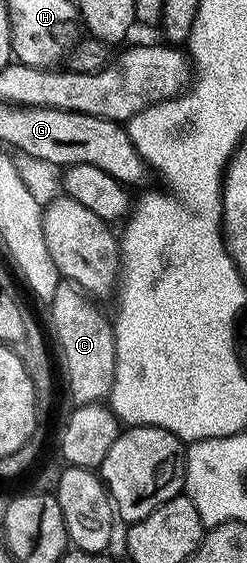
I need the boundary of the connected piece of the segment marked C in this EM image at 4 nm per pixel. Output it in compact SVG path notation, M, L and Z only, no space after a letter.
M68 280L58 281L55 296L48 299L47 302L47 306L49 306L49 326L53 329L51 342L55 347L55 362L59 367L59 378L60 381L61 378L65 381L65 390L69 393L70 400L77 406L92 406L108 399L115 380L117 349L113 339L113 322L110 319L105 319L104 312L96 305L100 306L84 290Z

